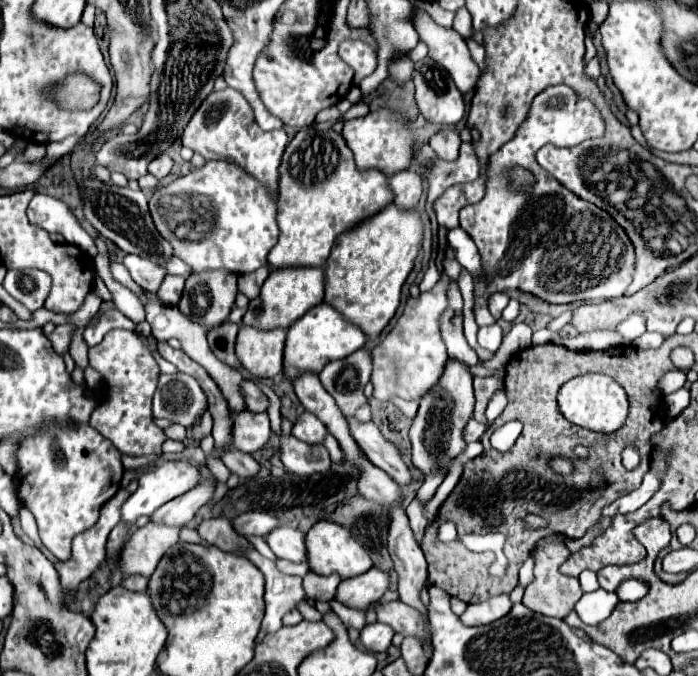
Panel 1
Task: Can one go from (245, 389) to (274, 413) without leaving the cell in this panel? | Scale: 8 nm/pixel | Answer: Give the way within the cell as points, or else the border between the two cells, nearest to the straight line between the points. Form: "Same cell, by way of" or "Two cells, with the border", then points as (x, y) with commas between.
Two cells, with the border (253, 380), (253, 383), (269, 400), (269, 408), (266, 411)

